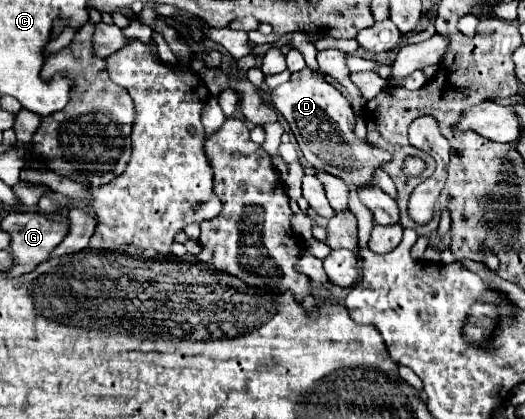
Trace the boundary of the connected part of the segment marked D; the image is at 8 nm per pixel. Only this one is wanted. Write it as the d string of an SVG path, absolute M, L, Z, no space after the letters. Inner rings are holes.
M302 69L290 77L288 83L276 87L270 95L270 101L276 111L280 111L300 149L304 159L334 177L340 177L348 187L374 187L374 171L386 163L386 151L374 149L368 141L362 141L354 135L356 115L348 99L334 89L322 75L314 75L310 69Z

